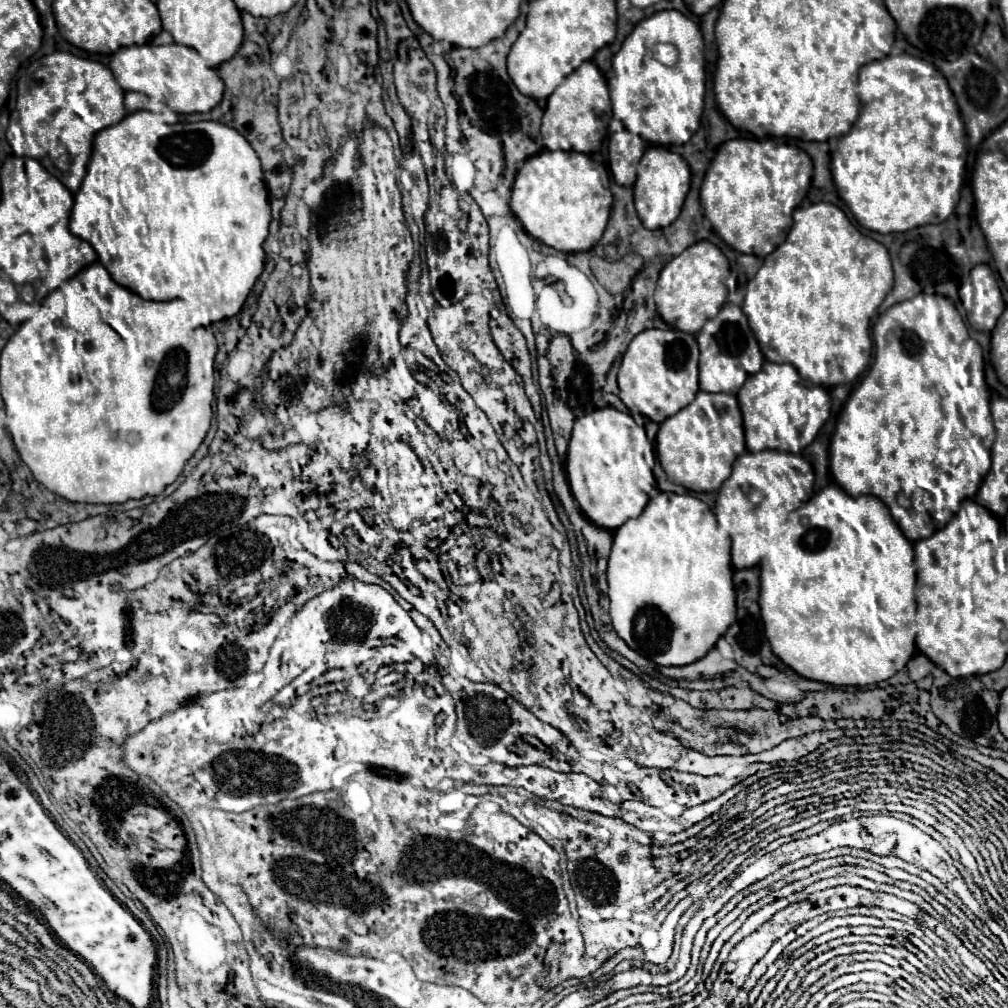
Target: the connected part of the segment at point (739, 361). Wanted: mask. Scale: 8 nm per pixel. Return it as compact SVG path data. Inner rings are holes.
M724 305L722 311L706 321L702 331L698 333L698 345L700 345L700 389L702 391L722 391L736 395L742 383L748 375L758 373L762 369L764 357L760 353L758 341L754 339L754 333L748 327L746 315L738 305Z

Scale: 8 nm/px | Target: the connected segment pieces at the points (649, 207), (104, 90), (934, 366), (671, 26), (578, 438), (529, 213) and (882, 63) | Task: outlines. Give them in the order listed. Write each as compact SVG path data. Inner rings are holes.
M650 147L638 163L638 179L634 183L634 205L646 229L668 227L680 215L682 203L690 189L690 167L682 155L666 147Z
M66 51L40 57L17 81L16 109L10 115L6 139L18 157L32 157L60 179L72 193L78 191L92 153L94 135L118 123L124 115L124 91L112 71L90 59L80 59Z
M920 293L914 299L892 305L874 323L872 337L874 337L874 347L876 347L874 363L872 363L870 371L864 375L864 379L860 381L860 385L851 392L843 406L836 425L836 433L834 433L832 443L830 443L830 471L836 479L836 483L848 495L874 495L874 497L878 497L890 511L894 511L894 515L898 515L898 525L900 525L902 533L910 541L918 541L918 539L930 537L934 533L934 525L936 527L945 526L959 510L960 503L964 499L972 499L976 495L986 471L990 471L990 447L994 443L994 425L992 425L990 412L989 388L985 381L982 349L975 340L970 339L967 325L965 321L962 321L962 317L956 311L956 307L952 305L952 301L948 301L948 297L936 293Z
M674 9L672 11L658 11L652 17L642 19L634 27L634 31L626 37L620 51L614 55L612 71L614 71L614 75L608 81L608 89L610 89L614 119L622 121L624 127L632 135L638 135L650 143L682 145L696 133L696 129L700 127L706 84L704 39L698 25L692 19L684 17L680 11L674 11ZM658 43L670 43L678 49L678 61L674 65L670 65L670 67L662 65L654 57L654 45L658 45Z
M614 407L597 408L574 421L574 431L572 431L566 453L566 474L574 499L578 501L582 513L594 525L614 531L622 523L626 523L632 517L638 517L644 511L650 499L648 493L656 486L652 472L656 463L654 452L654 443L648 439L645 428L638 427L628 413L622 413Z
M542 151L526 159L510 199L510 207L524 229L562 253L592 249L606 229L612 204L608 171L578 151Z
M905 52L888 55L860 67L858 97L862 101L860 117L850 133L840 137L838 149L832 153L832 179L854 219L862 227L884 235L946 221L960 199L967 149L964 123L944 75L936 67L932 75L932 63L922 58ZM910 95L930 95L930 105L910 99Z

